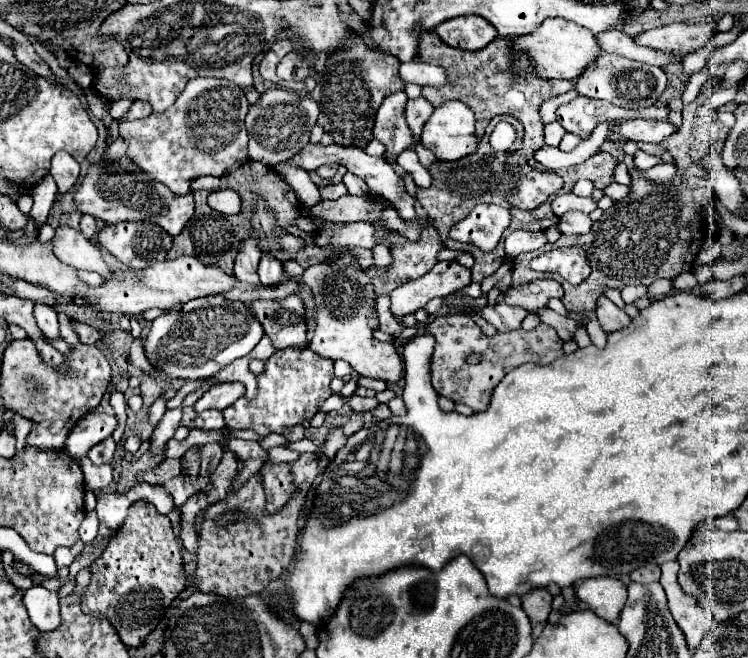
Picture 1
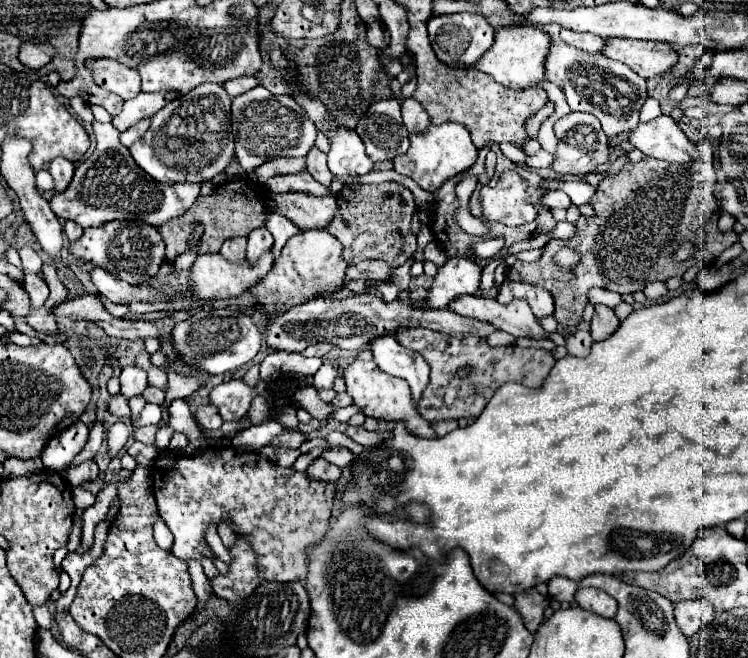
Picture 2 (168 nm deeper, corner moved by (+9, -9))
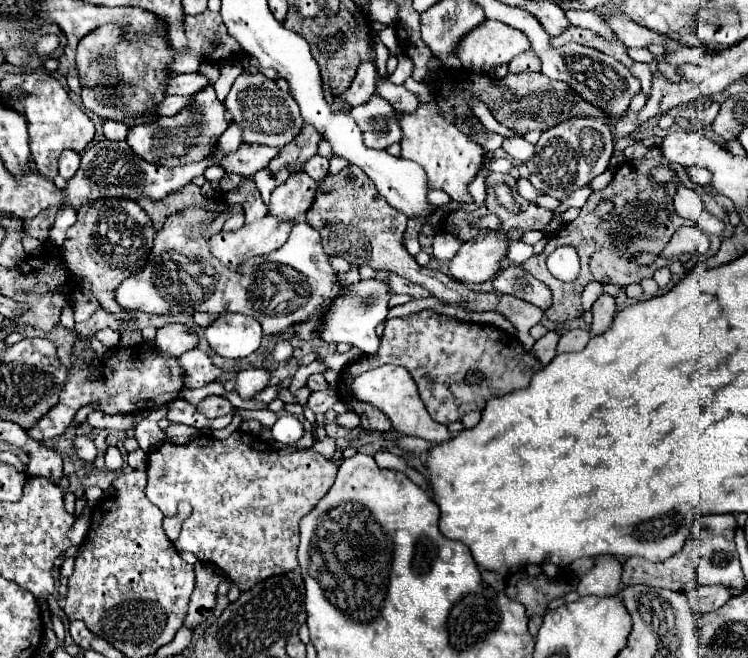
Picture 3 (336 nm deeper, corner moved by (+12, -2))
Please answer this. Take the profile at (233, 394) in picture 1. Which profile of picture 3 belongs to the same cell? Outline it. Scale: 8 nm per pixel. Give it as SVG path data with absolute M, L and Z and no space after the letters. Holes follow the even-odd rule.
M252 367L248 371L240 371L236 375L236 393L242 399L252 399L256 393L266 389L270 381L270 371L262 367Z

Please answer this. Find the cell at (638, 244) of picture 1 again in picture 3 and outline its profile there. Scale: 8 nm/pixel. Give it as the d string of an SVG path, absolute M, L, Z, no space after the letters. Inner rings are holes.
M648 149L648 153L638 159L638 161L630 161L630 163L624 163L616 173L614 173L614 179L612 183L604 189L604 191L598 191L598 193L592 193L586 201L586 205L582 207L580 215L572 221L572 223L566 223L562 229L558 229L554 233L554 237L548 241L546 249L542 255L538 257L530 257L522 267L532 273L536 279L540 279L542 283L546 283L552 293L554 293L554 299L552 299L552 305L544 311L544 315L550 319L550 321L558 321L558 323L564 323L564 321L570 321L570 319L576 319L582 315L582 289L586 287L586 283L590 281L600 281L600 283L614 283L614 285L620 285L620 287L626 287L630 283L640 283L644 277L652 277L656 269L660 267L668 267L668 259L664 259L660 253L662 249L666 247L666 243L670 241L670 237L674 235L676 229L684 227L684 225L692 225L690 221L682 219L676 211L674 211L674 205L672 205L672 197L678 189L678 185L684 185L684 187L690 187L694 189L700 199L702 199L702 205L704 209L708 209L712 215L716 215L718 219L722 219L726 223L726 229L720 237L710 237L712 239L712 245L706 253L706 257L712 257L716 255L720 243L724 237L730 237L732 235L732 227L728 223L728 215L724 213L724 209L714 203L708 193L696 185L688 173L684 171L684 167L676 165L676 163L668 163L664 159L664 155L660 153L660 149ZM660 165L666 165L670 167L672 171L676 171L678 175L678 183L666 183L666 185L654 185L650 179L648 179L648 173L652 167L660 167ZM600 201L612 201L614 207L608 215L602 215L598 217L594 213L596 205ZM562 245L570 245L574 247L578 253L580 253L580 277L576 277L574 281L570 283L564 283L564 281L558 281L554 275L550 275L550 271L546 269L546 257L556 249L556 247L562 247ZM640 251L652 251L658 255L658 259L650 265L650 267L638 267L636 263L628 261L628 257L632 257L634 253L640 253Z

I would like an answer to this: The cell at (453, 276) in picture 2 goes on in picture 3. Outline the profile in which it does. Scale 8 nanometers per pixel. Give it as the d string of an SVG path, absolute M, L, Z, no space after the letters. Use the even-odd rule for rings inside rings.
M488 231L466 241L450 263L452 277L468 283L484 283L498 275L500 261L508 255L508 247L522 239L522 231Z

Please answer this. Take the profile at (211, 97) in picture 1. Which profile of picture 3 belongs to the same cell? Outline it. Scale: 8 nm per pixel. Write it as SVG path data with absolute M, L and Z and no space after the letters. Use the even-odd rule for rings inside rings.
M212 85L194 95L194 103L188 105L174 117L160 117L152 125L138 125L128 131L126 143L132 151L148 163L158 163L164 167L186 165L192 161L202 161L210 151L218 137L228 129L228 121L224 119L226 107L216 99Z

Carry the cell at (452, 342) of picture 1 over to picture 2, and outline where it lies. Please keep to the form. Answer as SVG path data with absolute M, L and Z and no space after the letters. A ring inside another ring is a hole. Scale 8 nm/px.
M399 328L395 334L399 344L423 354L431 366L431 380L421 396L419 414L425 420L447 420L447 418L477 418L495 390L505 382L519 382L529 388L539 388L549 376L555 358L549 350L521 348L521 346L489 346L483 338L451 338L427 328ZM461 366L471 366L467 378L457 378L455 372Z

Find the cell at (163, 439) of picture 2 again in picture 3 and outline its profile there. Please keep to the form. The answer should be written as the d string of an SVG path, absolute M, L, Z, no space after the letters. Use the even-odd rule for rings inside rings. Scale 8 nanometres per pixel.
M218 395L206 397L202 403L196 405L196 409L202 415L206 415L208 419L216 419L216 417L222 417L226 413L234 413L234 407L230 405L230 401L226 397L218 397Z

